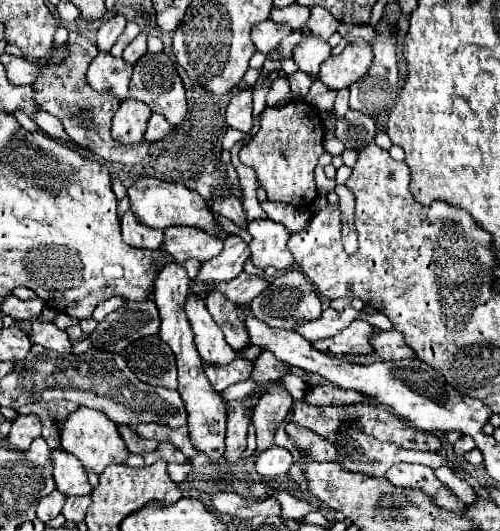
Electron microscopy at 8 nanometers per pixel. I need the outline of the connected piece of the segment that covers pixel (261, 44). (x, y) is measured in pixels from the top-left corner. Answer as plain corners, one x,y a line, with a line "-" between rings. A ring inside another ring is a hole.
265,20
265,22
255,24
253,26
253,32
251,32
253,42
255,42
255,46
257,46
257,50
261,54
271,52
287,34
291,34
291,30
289,30
289,26
285,26
285,22
275,24
271,20

